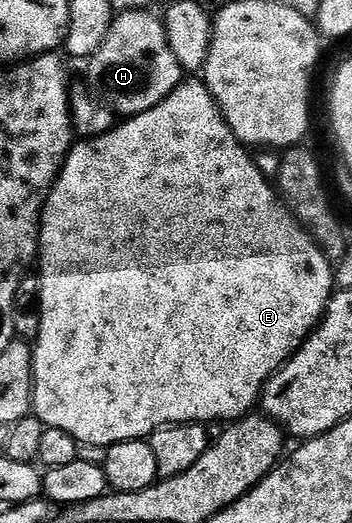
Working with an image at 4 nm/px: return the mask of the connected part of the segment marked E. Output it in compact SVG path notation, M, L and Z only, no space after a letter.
M190 77L178 84L178 88L160 105L148 109L139 115L131 115L125 121L119 122L108 133L104 133L95 139L82 139L75 142L66 155L66 160L62 166L62 172L54 183L50 191L50 196L46 199L46 204L42 210L42 224L38 230L38 260L36 263L36 278L38 281L38 306L41 310L40 329L38 338L33 344L34 352L34 405L33 414L47 427L64 429L74 438L79 445L86 443L90 447L105 449L114 443L123 443L133 439L146 439L159 431L162 427L173 427L175 423L205 423L215 425L221 419L225 421L237 421L253 412L259 406L262 397L262 388L266 382L278 372L283 363L302 347L302 342L308 338L318 326L323 315L326 314L326 307L330 303L330 298L334 296L336 290L336 267L332 260L318 248L316 242L306 231L306 228L294 218L290 208L282 202L275 184L260 173L260 169L254 164L254 155L235 137L232 129L226 123L226 118L222 116L222 110L218 108L218 103L210 95L205 82L198 77Z

